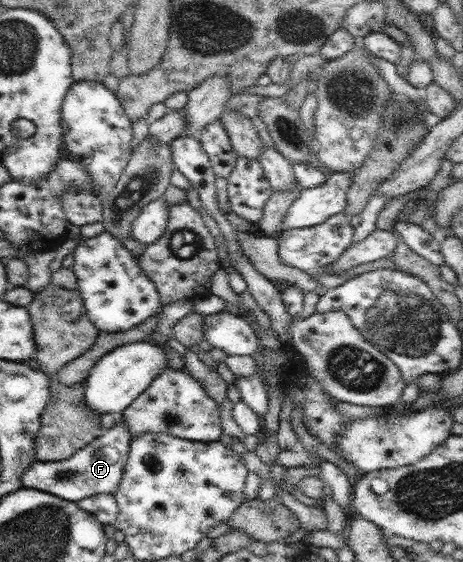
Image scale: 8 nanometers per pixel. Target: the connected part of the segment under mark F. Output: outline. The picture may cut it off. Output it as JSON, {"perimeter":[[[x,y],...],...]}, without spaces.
{"perimeter":[[[122,412],[118,415],[119,420],[115,426],[104,430],[102,435],[69,458],[62,461],[33,461],[23,473],[23,487],[47,491],[73,502],[97,493],[111,493],[115,496],[115,489],[123,477],[123,467],[129,458],[131,442],[129,426],[122,417]]]}

